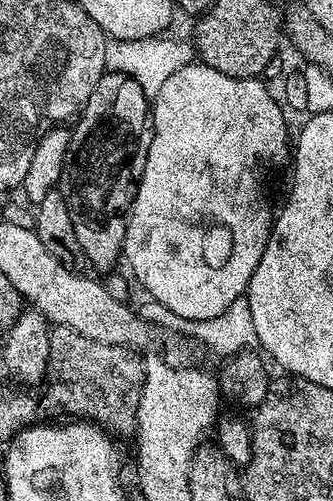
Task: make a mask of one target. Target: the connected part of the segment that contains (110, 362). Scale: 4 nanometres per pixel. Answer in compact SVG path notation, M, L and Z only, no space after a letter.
M70 326L57 327L51 373L56 377L56 388L50 392L55 407L67 410L67 415L78 420L93 422L111 435L135 433L137 406L142 382L147 371L137 353L127 346L109 346L96 340L86 341L80 332L72 332Z

